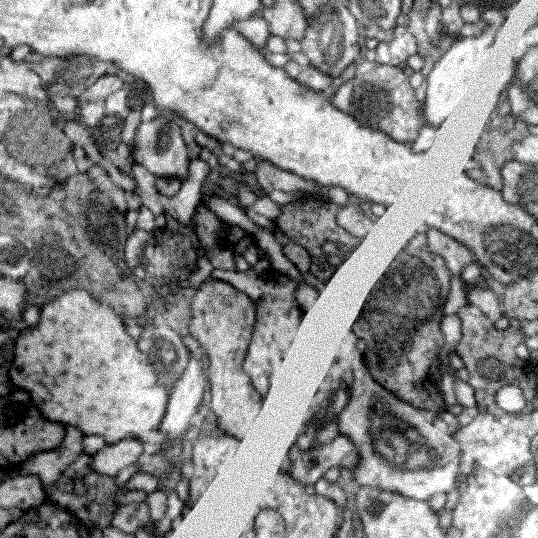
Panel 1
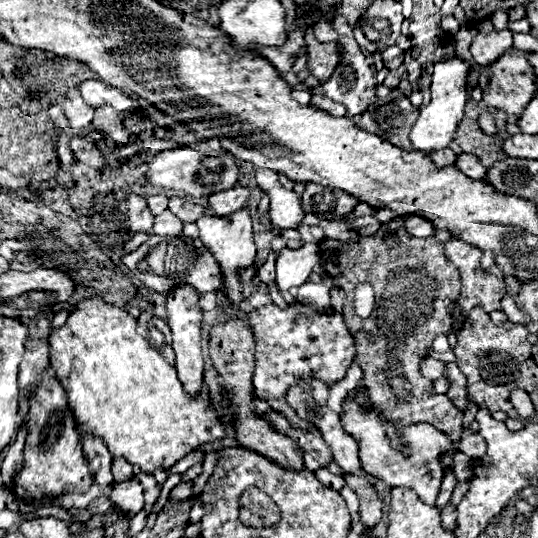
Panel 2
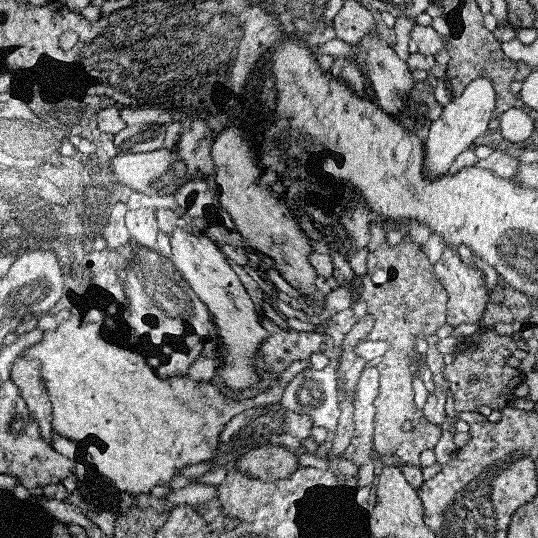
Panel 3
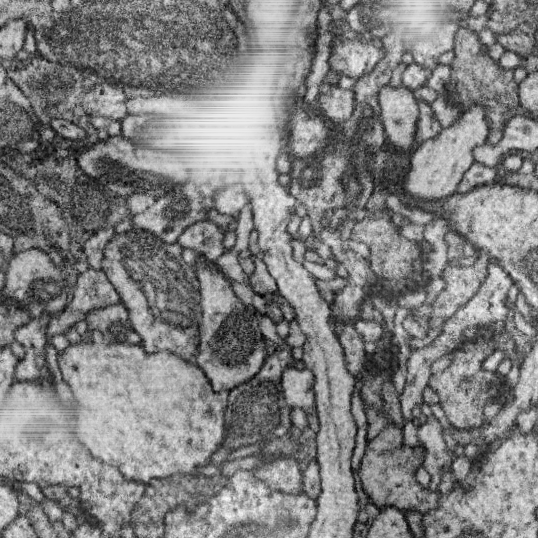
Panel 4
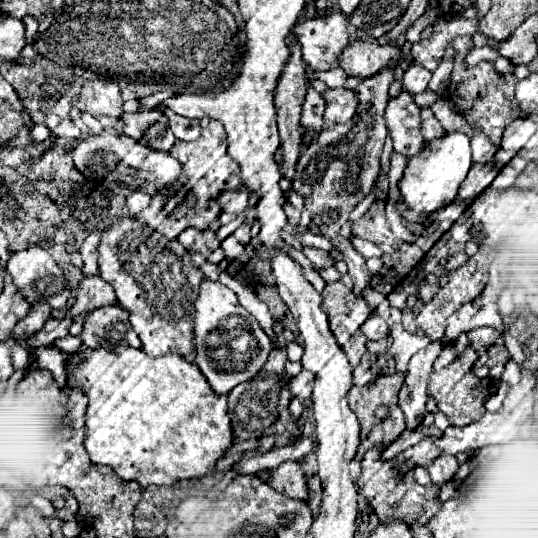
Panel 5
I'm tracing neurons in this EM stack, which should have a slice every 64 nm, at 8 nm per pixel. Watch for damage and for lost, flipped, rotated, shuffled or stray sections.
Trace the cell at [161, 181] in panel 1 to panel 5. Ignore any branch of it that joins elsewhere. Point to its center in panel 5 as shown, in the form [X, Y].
[232, 202]

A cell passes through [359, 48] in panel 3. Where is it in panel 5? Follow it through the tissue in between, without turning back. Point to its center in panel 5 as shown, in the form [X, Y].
[402, 114]

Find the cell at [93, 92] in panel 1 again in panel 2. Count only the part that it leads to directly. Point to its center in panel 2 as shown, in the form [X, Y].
[95, 94]

